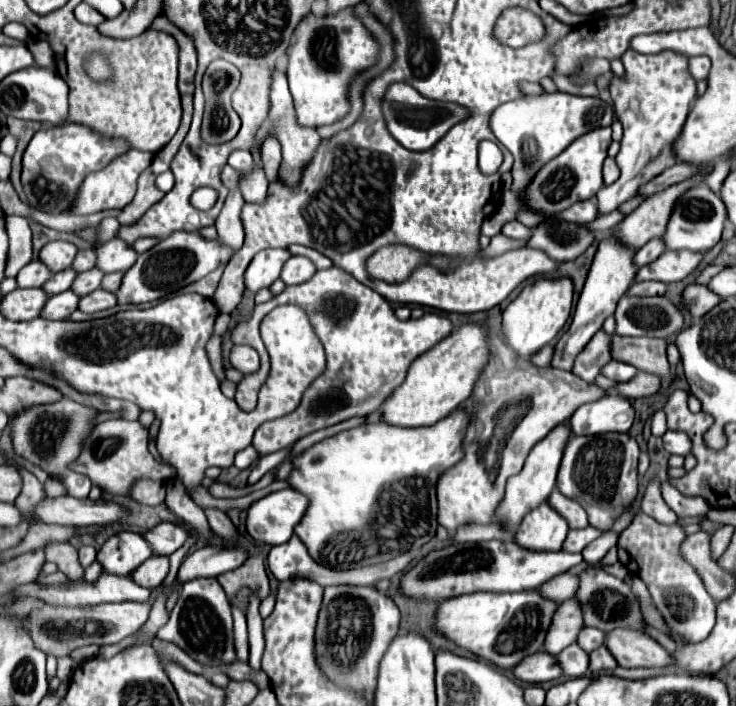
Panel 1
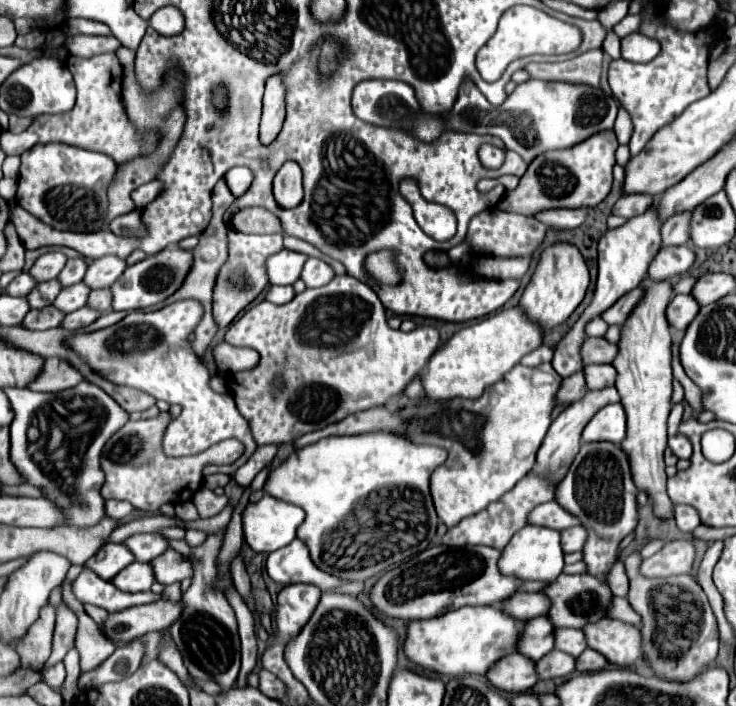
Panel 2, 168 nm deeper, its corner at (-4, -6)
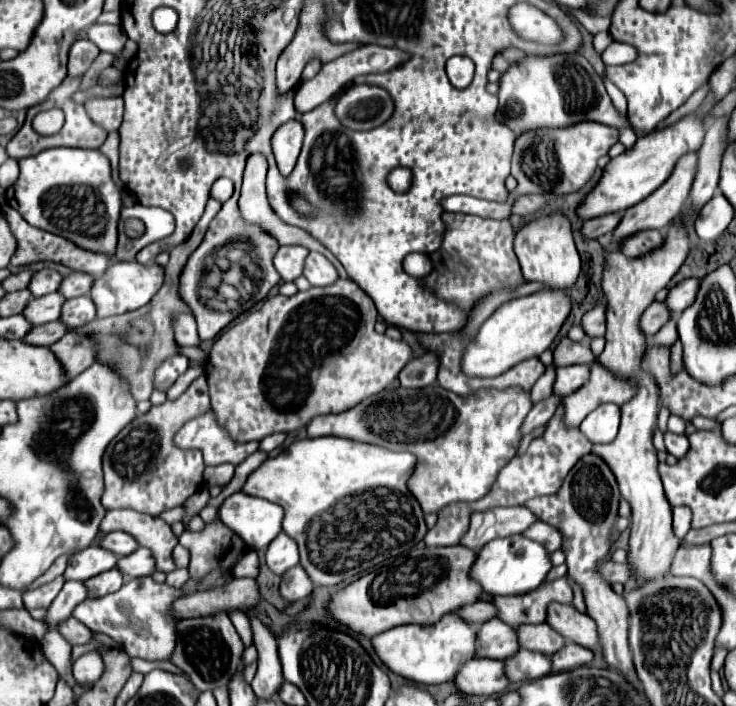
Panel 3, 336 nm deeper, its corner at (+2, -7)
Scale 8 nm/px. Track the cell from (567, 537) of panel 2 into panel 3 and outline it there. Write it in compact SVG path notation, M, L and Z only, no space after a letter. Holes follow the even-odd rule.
M539 521L539 523L535 523L535 527L529 527L527 531L523 531L523 535L527 535L527 539L535 539L535 541L543 543L543 547L547 547L547 551L551 551L551 553L561 549L561 541L563 541L561 533L543 521Z

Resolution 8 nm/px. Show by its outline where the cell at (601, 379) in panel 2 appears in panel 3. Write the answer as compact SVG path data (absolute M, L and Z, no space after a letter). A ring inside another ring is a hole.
M583 365L559 367L555 371L555 387L553 387L553 393L567 397L573 391L577 391L587 379L589 379L589 367L583 367Z

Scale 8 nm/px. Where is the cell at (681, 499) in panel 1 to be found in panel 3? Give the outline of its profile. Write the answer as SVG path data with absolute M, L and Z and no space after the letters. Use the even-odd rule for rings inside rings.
M673 507L673 531L679 539L687 535L691 529L691 509L689 507Z

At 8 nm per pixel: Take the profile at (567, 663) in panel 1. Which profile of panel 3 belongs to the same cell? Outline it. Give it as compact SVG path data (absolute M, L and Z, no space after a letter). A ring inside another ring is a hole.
M527 649L517 651L515 655L511 655L511 659L503 659L503 665L507 667L507 677L511 679L511 683L533 681L551 673L549 657Z

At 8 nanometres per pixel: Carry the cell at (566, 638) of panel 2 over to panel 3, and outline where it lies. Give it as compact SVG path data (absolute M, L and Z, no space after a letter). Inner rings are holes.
M523 623L515 629L515 635L519 639L521 649L539 651L543 655L553 655L567 643L557 631L547 627L547 623L537 623L537 625Z

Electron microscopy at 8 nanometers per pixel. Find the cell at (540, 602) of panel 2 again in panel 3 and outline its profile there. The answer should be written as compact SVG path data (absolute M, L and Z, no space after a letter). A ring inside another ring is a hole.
M475 601L469 607L461 607L455 613L463 615L463 619L467 619L467 623L479 625L479 623L485 623L485 621L493 619L497 615L497 609L489 601Z

